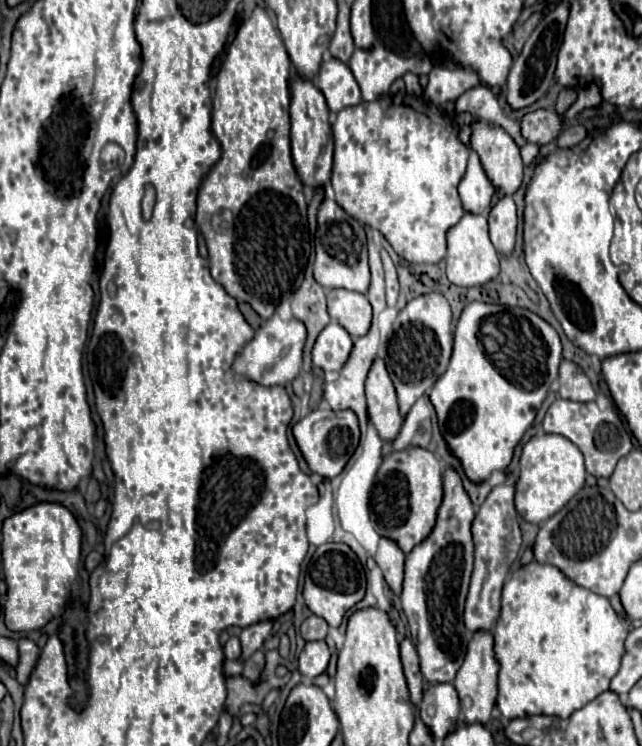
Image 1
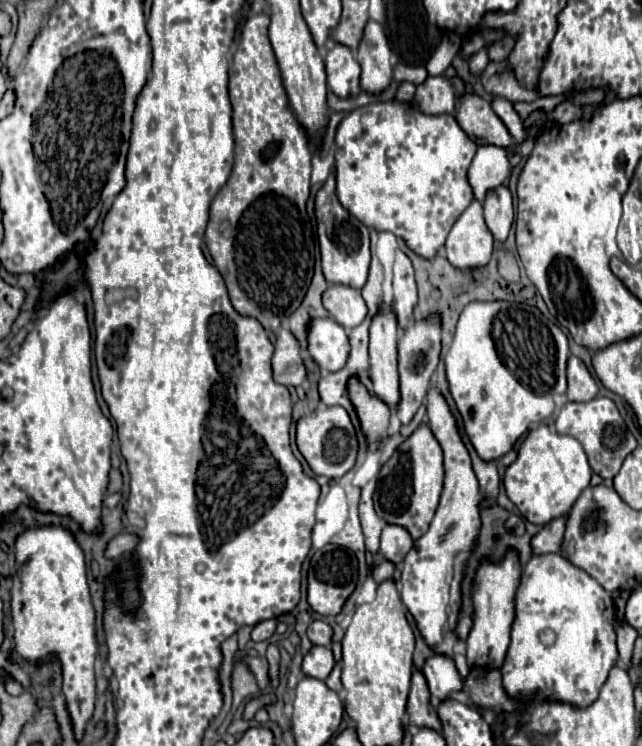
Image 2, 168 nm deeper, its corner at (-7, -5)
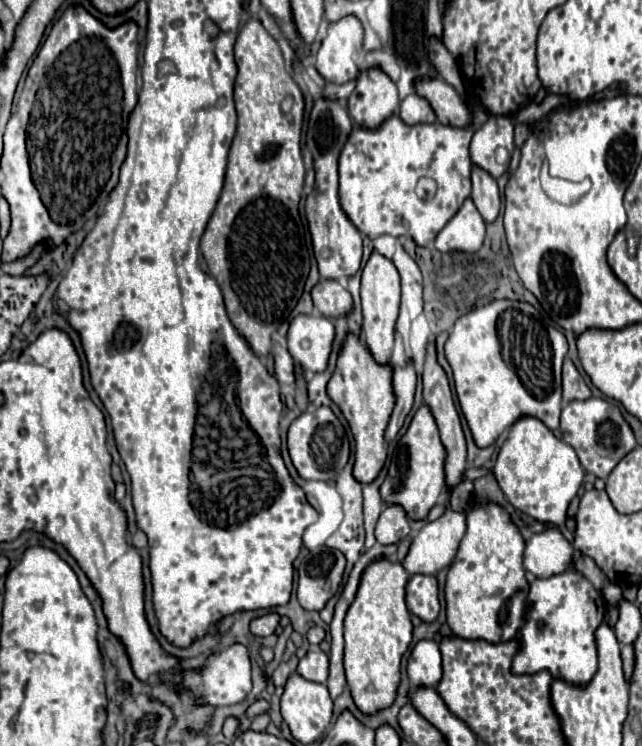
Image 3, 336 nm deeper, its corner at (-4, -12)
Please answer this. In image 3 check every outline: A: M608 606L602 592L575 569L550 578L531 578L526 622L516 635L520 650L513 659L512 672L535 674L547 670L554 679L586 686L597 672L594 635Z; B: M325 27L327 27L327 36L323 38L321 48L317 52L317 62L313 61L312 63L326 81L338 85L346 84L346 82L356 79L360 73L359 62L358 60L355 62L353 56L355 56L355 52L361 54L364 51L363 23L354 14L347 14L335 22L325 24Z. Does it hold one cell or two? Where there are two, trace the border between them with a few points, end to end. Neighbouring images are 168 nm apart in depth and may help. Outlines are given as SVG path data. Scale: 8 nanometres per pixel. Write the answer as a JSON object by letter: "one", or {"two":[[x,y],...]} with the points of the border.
{"A":"one","B":"one"}

